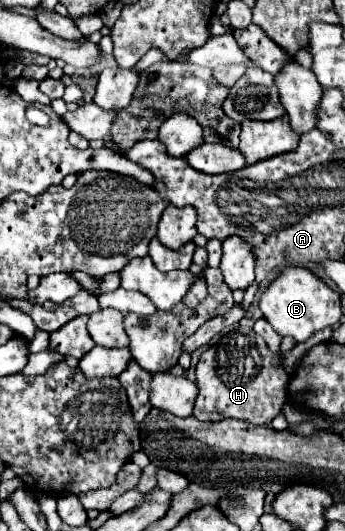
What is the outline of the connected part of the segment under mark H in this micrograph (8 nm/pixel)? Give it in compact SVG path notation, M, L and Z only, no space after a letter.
M235 328L227 334L223 334L219 338L219 342L209 346L197 362L199 394L195 400L193 416L201 418L201 420L209 420L209 422L235 418L235 420L243 420L243 422L251 422L251 424L259 424L259 426L269 424L279 414L281 406L287 402L287 382L289 382L289 374L285 372L285 368L281 364L281 356L271 352L267 348L267 344L263 342L263 338L259 338L259 334L255 334L251 328L247 328L247 330Z

